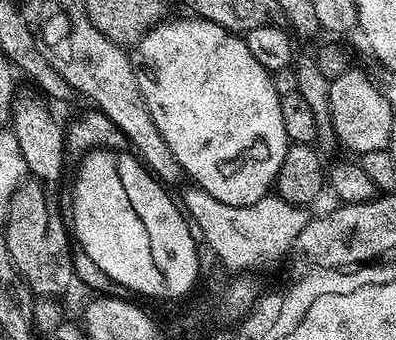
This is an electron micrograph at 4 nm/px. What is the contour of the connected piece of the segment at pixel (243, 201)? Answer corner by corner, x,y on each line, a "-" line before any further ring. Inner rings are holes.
190,16
191,18
175,18
172,22
160,21
158,26
153,27
141,41
134,47
133,61
135,63
135,75
137,84
145,96
145,104
153,116
153,124
157,124
157,132
165,136
165,144
172,150
173,156
177,156
177,164
181,164
184,175
196,187
216,197
224,204
251,205
257,200
270,195
275,185
275,177
281,168
281,160
285,160
285,152
289,145
289,139
285,132
285,123
281,120
281,104
277,92
271,83
271,74
264,66
257,64
253,52
249,52
246,37
240,36
236,31
221,28
217,23
207,18

